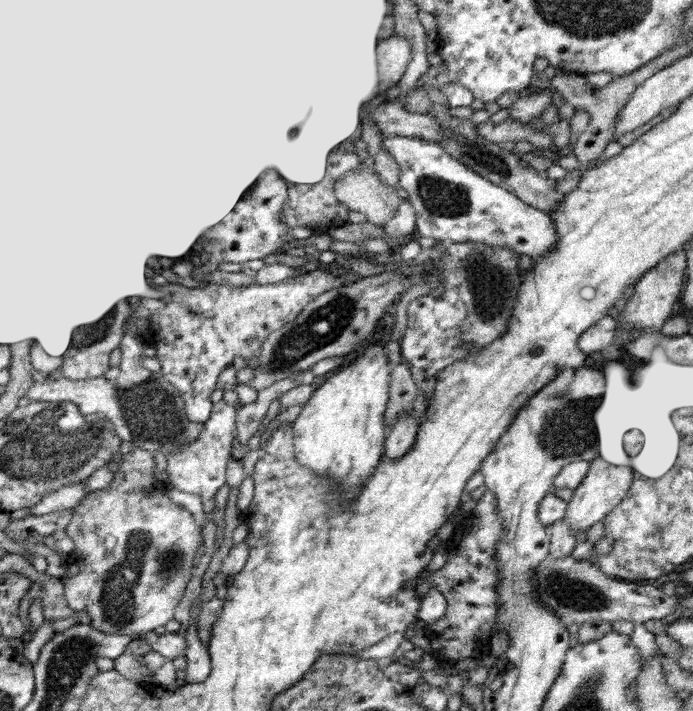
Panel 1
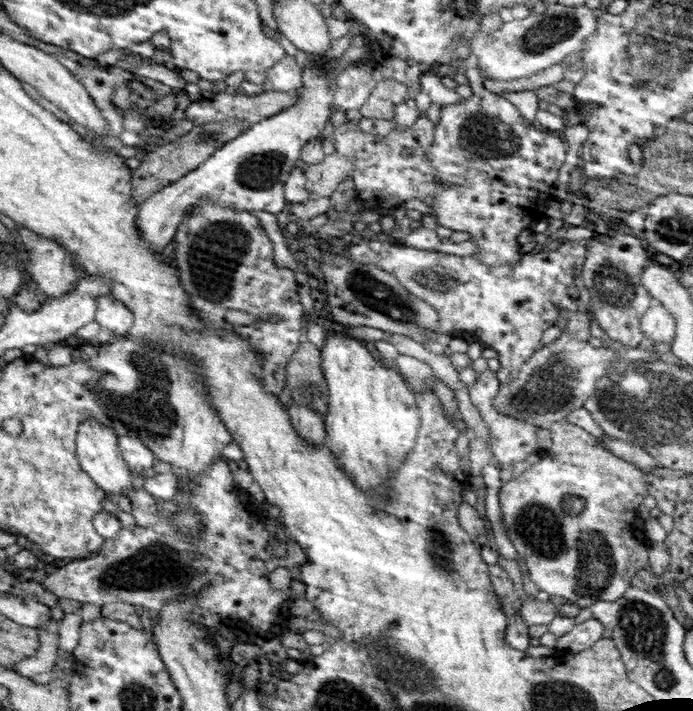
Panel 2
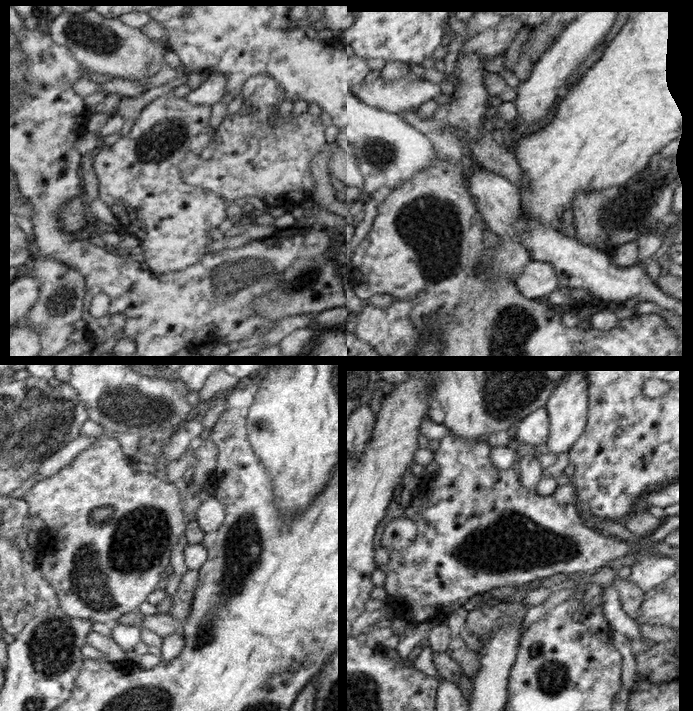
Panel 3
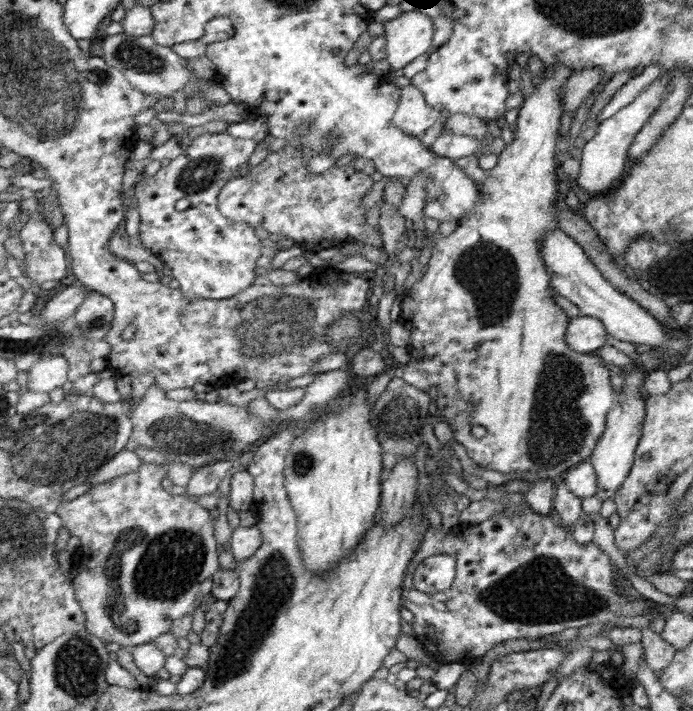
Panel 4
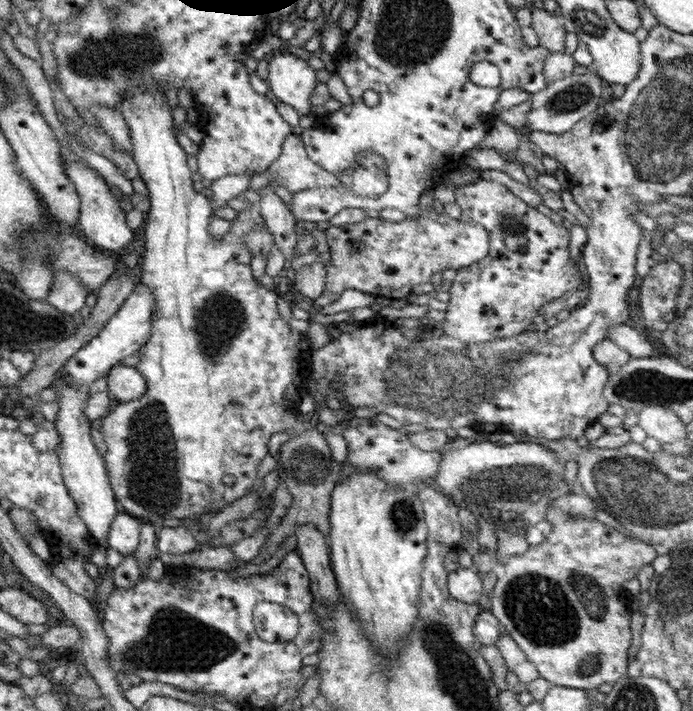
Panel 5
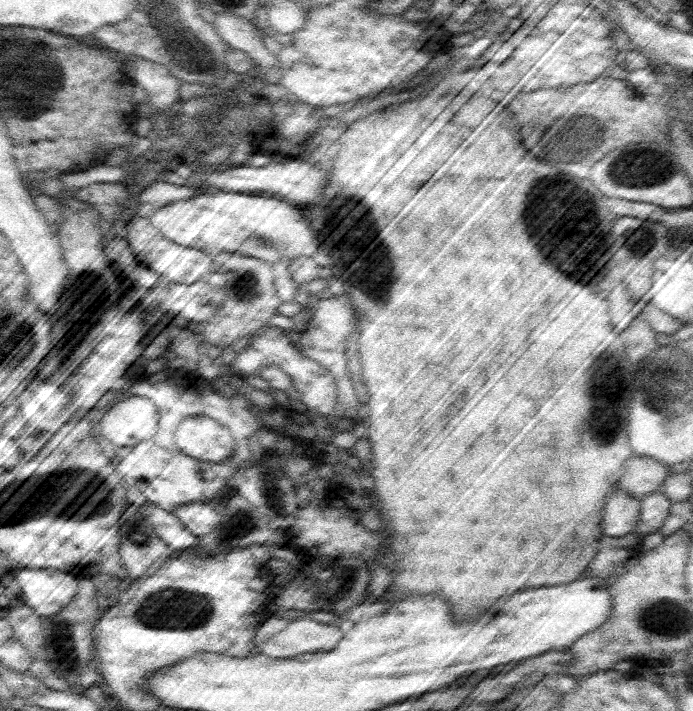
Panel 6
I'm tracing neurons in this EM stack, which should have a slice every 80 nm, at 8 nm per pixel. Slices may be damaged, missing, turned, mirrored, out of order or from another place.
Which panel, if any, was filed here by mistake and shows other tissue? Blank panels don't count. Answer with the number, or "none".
6

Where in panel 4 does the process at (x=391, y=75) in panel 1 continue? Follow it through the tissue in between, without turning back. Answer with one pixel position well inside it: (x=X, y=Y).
(x=409, y=37)

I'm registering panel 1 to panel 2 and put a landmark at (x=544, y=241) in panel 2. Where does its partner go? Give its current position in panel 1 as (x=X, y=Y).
(x=159, y=274)

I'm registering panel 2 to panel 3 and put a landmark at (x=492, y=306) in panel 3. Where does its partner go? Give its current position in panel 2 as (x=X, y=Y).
(x=164, y=334)

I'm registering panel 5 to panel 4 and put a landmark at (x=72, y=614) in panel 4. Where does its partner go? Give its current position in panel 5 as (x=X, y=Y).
(x=639, y=658)

